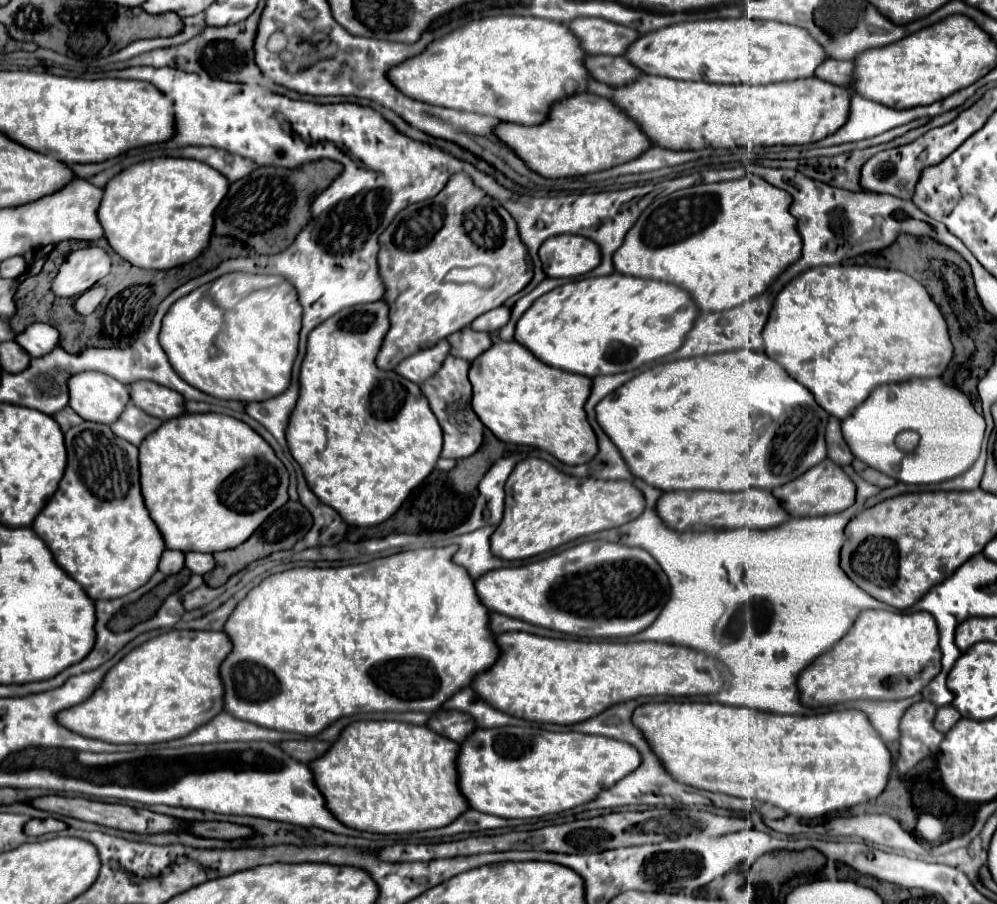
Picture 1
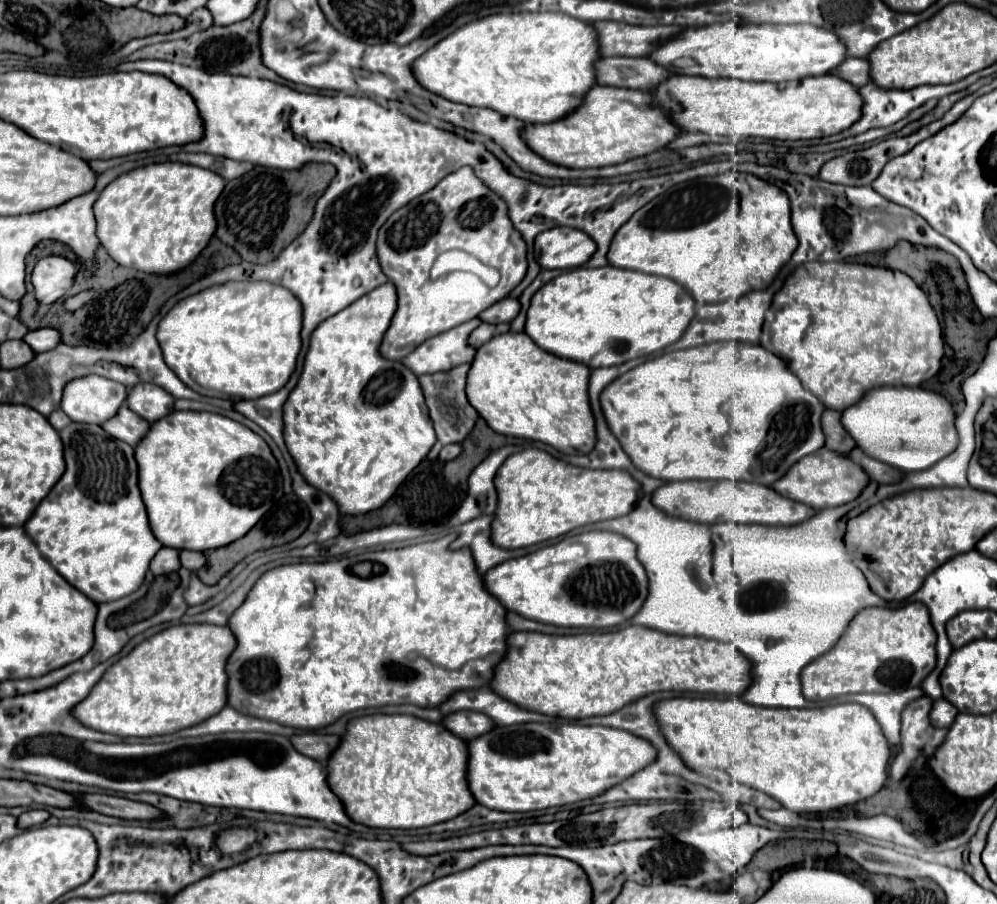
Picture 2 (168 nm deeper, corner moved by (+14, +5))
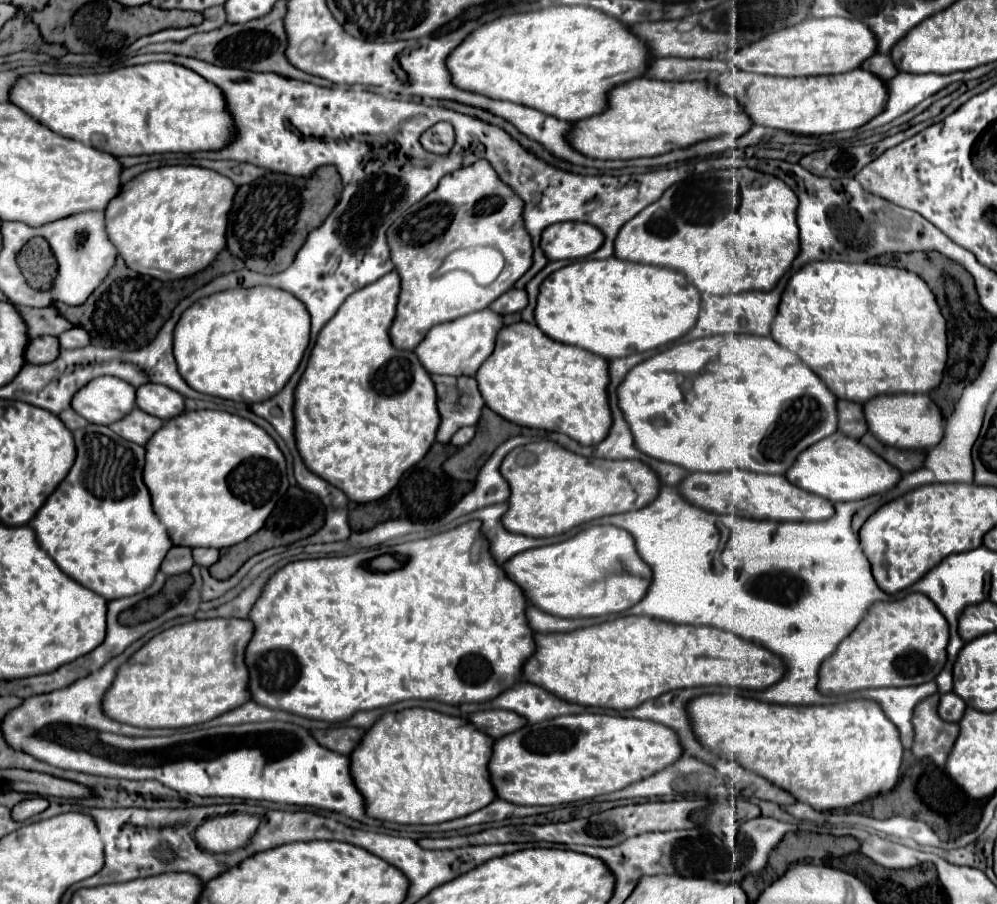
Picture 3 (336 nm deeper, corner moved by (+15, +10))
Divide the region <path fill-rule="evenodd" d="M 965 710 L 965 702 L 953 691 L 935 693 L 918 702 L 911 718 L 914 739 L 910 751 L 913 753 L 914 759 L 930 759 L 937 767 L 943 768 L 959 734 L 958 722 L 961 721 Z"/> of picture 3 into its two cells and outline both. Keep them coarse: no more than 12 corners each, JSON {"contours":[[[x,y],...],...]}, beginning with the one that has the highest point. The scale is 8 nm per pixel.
{"contours":[[[953,691],[940,693],[941,720],[958,723],[965,702]],[[940,693],[912,712],[915,760],[944,764],[959,734],[941,720]]]}

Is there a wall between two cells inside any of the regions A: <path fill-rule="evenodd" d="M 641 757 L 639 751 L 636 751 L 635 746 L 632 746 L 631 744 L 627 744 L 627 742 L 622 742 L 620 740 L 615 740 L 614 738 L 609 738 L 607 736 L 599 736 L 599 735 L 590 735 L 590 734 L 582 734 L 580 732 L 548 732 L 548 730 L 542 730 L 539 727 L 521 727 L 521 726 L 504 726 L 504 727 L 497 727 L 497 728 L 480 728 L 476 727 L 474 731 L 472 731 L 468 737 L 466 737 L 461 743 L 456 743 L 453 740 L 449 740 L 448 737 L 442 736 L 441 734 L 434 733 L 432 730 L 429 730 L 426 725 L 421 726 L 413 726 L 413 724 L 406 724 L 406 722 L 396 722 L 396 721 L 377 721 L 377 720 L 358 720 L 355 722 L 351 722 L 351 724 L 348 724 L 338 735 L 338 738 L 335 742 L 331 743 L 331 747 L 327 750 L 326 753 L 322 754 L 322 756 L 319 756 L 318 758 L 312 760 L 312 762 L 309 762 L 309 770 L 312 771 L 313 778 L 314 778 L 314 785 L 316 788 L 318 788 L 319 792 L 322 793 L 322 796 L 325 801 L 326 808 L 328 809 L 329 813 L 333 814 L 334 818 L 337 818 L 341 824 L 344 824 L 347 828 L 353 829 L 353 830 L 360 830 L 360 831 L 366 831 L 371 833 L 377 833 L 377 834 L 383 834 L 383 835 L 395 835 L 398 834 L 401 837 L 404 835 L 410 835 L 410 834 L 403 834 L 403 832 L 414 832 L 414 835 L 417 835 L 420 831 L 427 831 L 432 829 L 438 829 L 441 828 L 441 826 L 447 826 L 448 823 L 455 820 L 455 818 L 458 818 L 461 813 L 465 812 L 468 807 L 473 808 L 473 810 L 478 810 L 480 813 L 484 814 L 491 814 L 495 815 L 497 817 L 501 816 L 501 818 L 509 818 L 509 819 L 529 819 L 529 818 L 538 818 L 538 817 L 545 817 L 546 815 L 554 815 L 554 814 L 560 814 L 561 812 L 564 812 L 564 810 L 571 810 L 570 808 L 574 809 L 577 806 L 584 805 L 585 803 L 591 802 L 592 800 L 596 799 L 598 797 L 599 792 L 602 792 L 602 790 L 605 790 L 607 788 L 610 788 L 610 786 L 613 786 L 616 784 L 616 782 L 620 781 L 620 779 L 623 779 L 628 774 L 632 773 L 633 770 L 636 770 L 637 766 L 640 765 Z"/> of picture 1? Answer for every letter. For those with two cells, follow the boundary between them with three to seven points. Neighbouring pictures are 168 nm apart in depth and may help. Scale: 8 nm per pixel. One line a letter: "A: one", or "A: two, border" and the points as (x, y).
A: two, border (459, 743), (455, 758), (456, 787), (469, 806)

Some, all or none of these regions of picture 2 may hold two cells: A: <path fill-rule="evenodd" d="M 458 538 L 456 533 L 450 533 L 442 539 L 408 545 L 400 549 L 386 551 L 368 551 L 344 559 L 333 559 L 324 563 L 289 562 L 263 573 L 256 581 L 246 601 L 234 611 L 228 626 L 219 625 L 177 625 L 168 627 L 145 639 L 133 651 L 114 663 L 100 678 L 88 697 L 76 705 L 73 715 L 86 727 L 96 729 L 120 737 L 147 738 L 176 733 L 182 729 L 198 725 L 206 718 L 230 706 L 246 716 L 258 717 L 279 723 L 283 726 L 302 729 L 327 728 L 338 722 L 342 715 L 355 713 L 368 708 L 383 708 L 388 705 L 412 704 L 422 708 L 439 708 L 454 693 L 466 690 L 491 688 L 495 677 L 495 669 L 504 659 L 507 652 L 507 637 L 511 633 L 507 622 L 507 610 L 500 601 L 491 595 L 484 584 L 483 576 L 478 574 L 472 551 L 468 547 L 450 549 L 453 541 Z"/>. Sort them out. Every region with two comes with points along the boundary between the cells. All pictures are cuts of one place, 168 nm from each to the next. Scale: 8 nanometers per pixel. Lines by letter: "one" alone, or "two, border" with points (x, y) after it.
A: two, border (228, 625), (235, 636), (236, 646), (229, 655), (225, 665), (227, 705)

